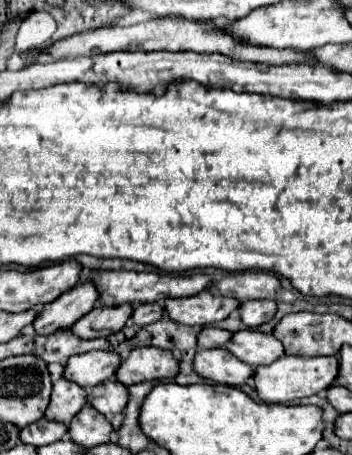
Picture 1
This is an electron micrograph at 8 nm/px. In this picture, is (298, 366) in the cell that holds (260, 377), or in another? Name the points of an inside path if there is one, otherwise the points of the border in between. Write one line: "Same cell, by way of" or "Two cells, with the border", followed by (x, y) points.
Same cell, by way of (297, 365)

